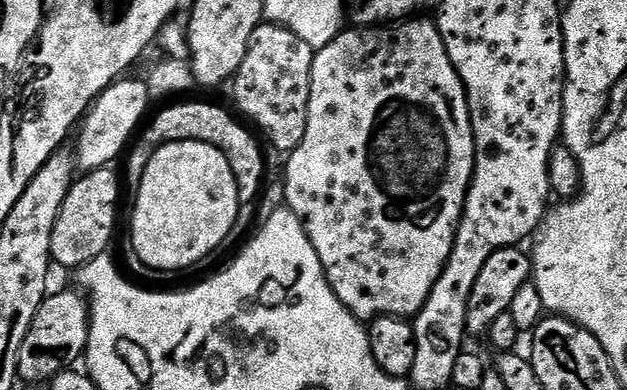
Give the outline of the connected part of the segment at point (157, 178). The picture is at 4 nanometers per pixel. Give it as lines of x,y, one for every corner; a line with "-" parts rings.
170,142
161,147
149,160
136,194
139,195
135,198
135,211
131,214
131,242
135,245
136,256
148,266
144,267
151,272
159,272
155,270
187,270
190,266
198,267
203,258
212,254
217,248
217,244
221,244
221,240
225,240
225,236
229,236
229,232
236,229
238,222
235,221
238,220
239,209
241,209
237,180
233,176
233,168
229,168
229,160
225,160
223,153
217,148
213,148
213,144
201,144
200,142

